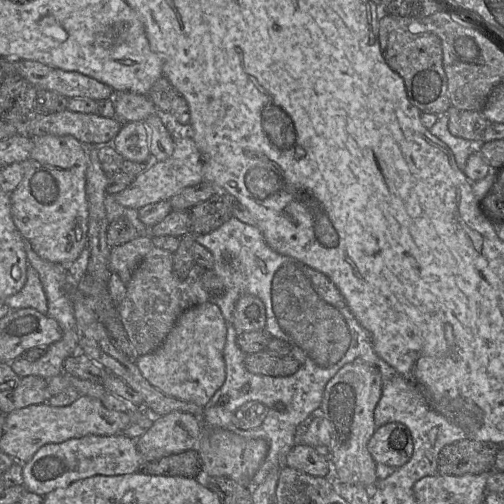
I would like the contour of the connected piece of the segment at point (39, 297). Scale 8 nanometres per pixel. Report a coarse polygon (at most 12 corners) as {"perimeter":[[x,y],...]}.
{"perimeter":[[27,267],[24,287],[9,296],[10,310],[48,313],[38,272]]}

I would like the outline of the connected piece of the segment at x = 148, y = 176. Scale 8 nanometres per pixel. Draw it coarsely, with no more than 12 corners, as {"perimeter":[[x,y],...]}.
{"perimeter":[[186,130],[172,155],[115,195],[140,209],[203,181],[202,155]]}

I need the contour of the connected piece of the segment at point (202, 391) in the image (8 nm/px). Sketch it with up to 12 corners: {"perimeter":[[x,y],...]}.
{"perimeter":[[190,307],[138,356],[166,396],[204,409],[225,381],[228,323]]}

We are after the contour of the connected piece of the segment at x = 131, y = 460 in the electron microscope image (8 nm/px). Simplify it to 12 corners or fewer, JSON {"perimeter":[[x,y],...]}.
{"perimeter":[[87,435],[42,446],[23,486],[42,497],[145,462],[136,439]]}

